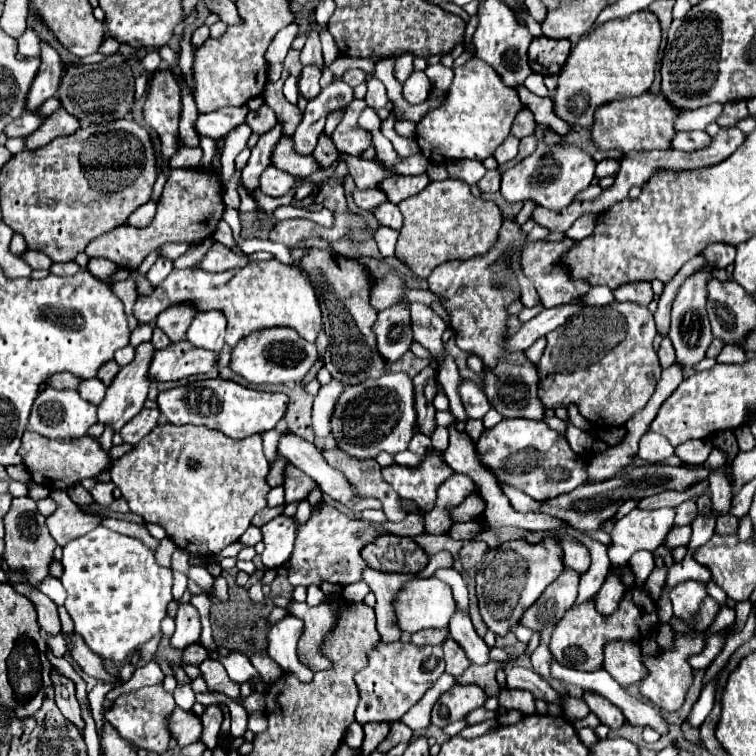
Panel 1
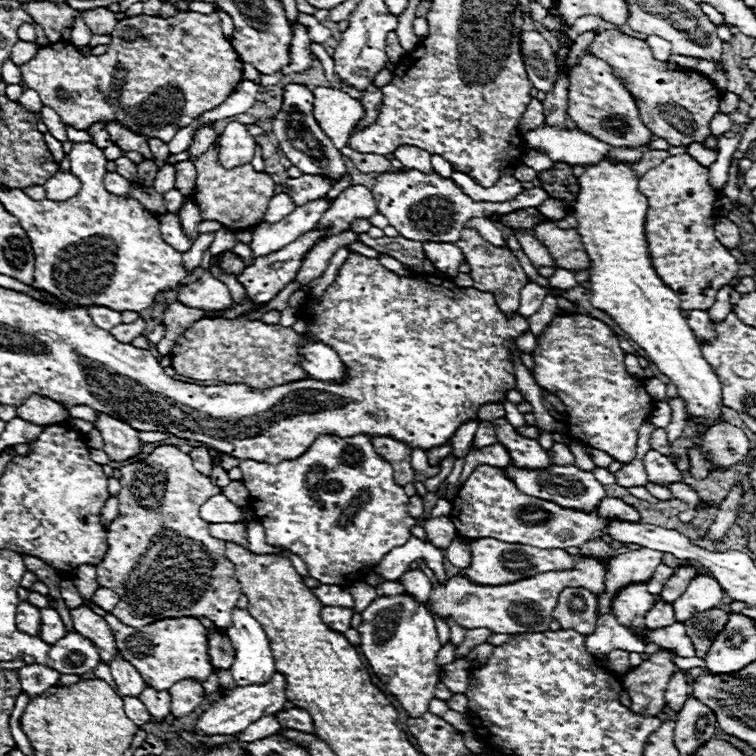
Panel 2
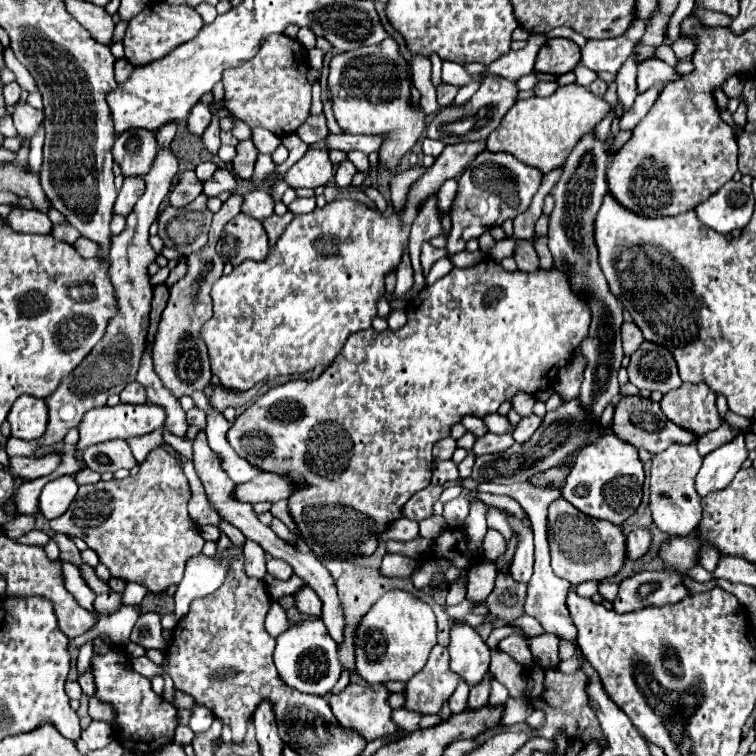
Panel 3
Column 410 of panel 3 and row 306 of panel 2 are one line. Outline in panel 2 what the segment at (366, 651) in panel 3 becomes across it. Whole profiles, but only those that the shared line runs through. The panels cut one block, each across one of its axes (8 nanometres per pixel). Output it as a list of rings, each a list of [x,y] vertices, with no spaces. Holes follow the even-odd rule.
[[[600,160],[596,164],[584,166],[584,174],[578,178],[580,192],[576,196],[576,206],[574,206],[574,216],[578,220],[578,234],[582,236],[584,248],[588,250],[590,256],[590,304],[608,316],[616,320],[616,324],[638,344],[646,350],[648,358],[658,366],[662,374],[670,378],[670,382],[678,388],[678,396],[686,400],[688,406],[688,418],[706,418],[706,426],[718,422],[720,410],[718,406],[722,404],[722,392],[720,392],[720,382],[712,368],[708,366],[706,358],[702,356],[700,344],[694,336],[694,332],[688,328],[688,322],[684,314],[678,310],[678,296],[676,292],[668,290],[664,282],[656,276],[650,260],[648,260],[648,244],[644,236],[644,214],[646,214],[646,198],[638,194],[638,178],[634,176],[632,168],[624,162],[614,162],[614,160]]]

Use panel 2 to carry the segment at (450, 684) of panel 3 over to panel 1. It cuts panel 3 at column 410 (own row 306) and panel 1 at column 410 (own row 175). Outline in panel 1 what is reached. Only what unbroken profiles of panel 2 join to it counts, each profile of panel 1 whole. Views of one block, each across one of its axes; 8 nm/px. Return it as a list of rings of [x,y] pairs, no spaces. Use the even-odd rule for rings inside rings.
[[[380,642],[370,654],[370,662],[354,676],[360,690],[360,704],[356,710],[356,722],[396,722],[400,720],[432,684],[444,674],[444,654],[440,646],[414,646],[408,642]]]

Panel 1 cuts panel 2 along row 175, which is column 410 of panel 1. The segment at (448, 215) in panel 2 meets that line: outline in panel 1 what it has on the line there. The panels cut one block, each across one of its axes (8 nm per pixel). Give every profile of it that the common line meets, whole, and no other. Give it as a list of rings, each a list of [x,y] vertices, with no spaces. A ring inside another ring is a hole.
[[[386,372],[382,378],[366,380],[356,386],[348,386],[332,414],[332,434],[342,450],[354,458],[376,458],[378,452],[396,454],[406,450],[414,436],[412,424],[416,422],[412,380],[406,372]]]

